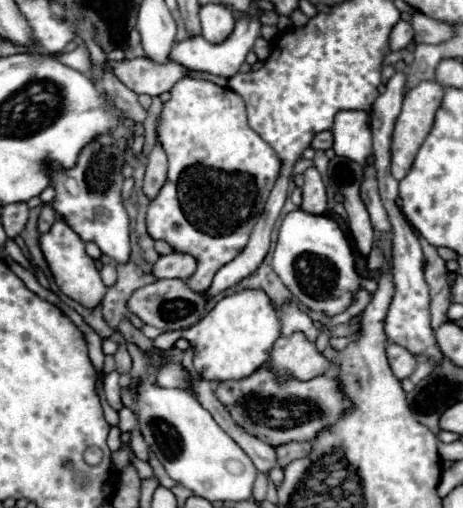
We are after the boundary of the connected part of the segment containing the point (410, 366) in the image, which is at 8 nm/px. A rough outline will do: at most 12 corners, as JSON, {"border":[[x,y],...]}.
{"border":[[388,344],[388,360],[396,378],[410,378],[416,356],[398,344]]}

